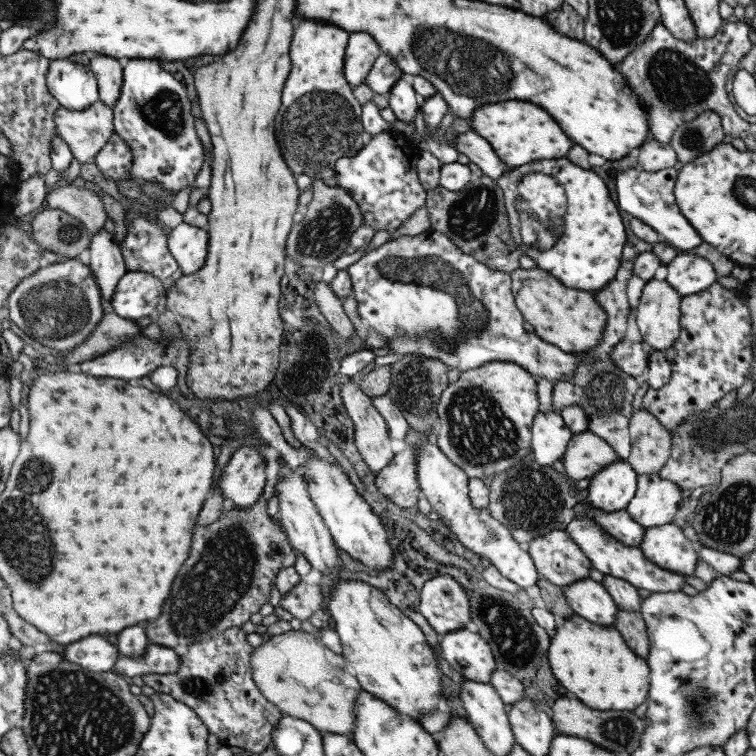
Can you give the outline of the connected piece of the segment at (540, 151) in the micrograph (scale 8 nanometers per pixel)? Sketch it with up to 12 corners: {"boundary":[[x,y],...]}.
{"boundary":[[499,102],[469,129],[509,168],[563,158],[571,140],[543,108]]}

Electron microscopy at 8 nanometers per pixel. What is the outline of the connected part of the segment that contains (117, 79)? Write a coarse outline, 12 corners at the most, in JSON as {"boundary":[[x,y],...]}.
{"boundary":[[90,55],[98,100],[112,107],[123,83],[123,63]]}

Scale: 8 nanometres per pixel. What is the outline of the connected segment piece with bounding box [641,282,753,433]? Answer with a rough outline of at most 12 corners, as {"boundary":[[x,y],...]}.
{"boundary":[[744,290],[680,298],[671,378],[641,398],[668,433],[749,380]]}

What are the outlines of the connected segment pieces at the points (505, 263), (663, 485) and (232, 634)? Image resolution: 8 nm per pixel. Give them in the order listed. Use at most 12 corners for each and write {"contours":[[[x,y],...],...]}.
{"contours":[[[485,175],[427,189],[429,230],[491,270],[519,268],[503,191]],[[638,474],[626,512],[644,529],[672,524],[686,497]],[[240,627],[140,678],[224,745],[261,754],[283,714]]]}

